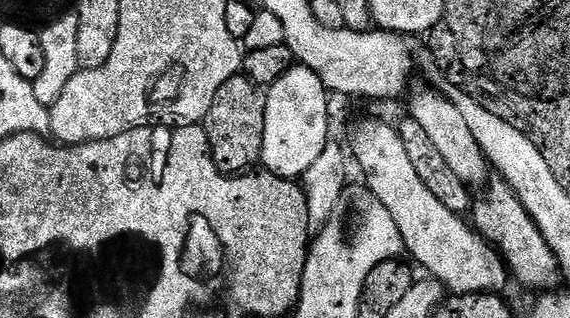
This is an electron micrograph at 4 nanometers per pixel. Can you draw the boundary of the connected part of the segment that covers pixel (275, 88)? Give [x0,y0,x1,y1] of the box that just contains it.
[257,65,329,181]

